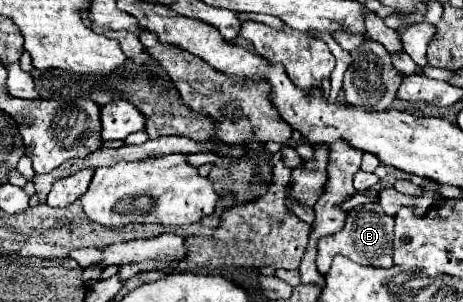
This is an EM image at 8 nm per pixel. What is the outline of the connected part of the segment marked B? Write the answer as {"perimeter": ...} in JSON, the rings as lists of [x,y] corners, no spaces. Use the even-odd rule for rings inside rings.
{"perimeter":[[[370,202],[370,204],[350,210],[346,218],[346,226],[338,234],[318,240],[318,256],[316,256],[318,272],[324,276],[330,270],[332,258],[336,254],[342,254],[362,266],[390,268],[392,266],[392,240],[394,240],[392,230],[394,230],[394,218],[386,216],[378,202]]]}

